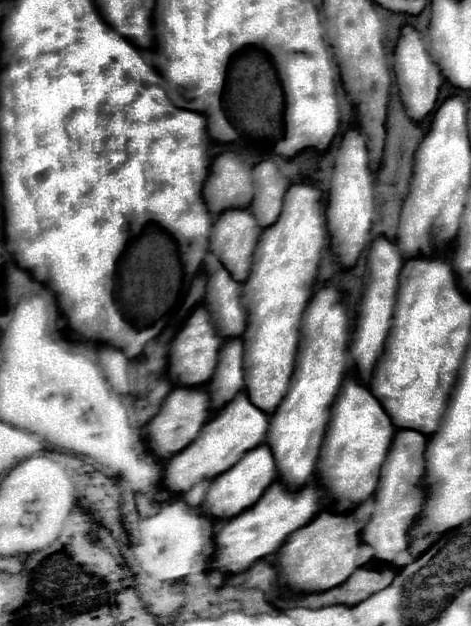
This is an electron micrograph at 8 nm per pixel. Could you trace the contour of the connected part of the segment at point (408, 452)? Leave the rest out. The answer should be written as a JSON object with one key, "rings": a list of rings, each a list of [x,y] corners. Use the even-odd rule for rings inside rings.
{"rings":[[[403,429],[403,431],[397,431],[397,435],[395,435],[393,447],[381,469],[381,481],[377,485],[377,493],[373,497],[373,501],[375,501],[373,515],[367,521],[367,525],[361,529],[361,541],[375,549],[373,561],[379,561],[385,565],[395,565],[395,557],[407,549],[405,533],[413,525],[413,521],[423,505],[423,499],[425,499],[425,489],[421,485],[425,443],[427,443],[427,437],[423,437],[417,431]]]}

